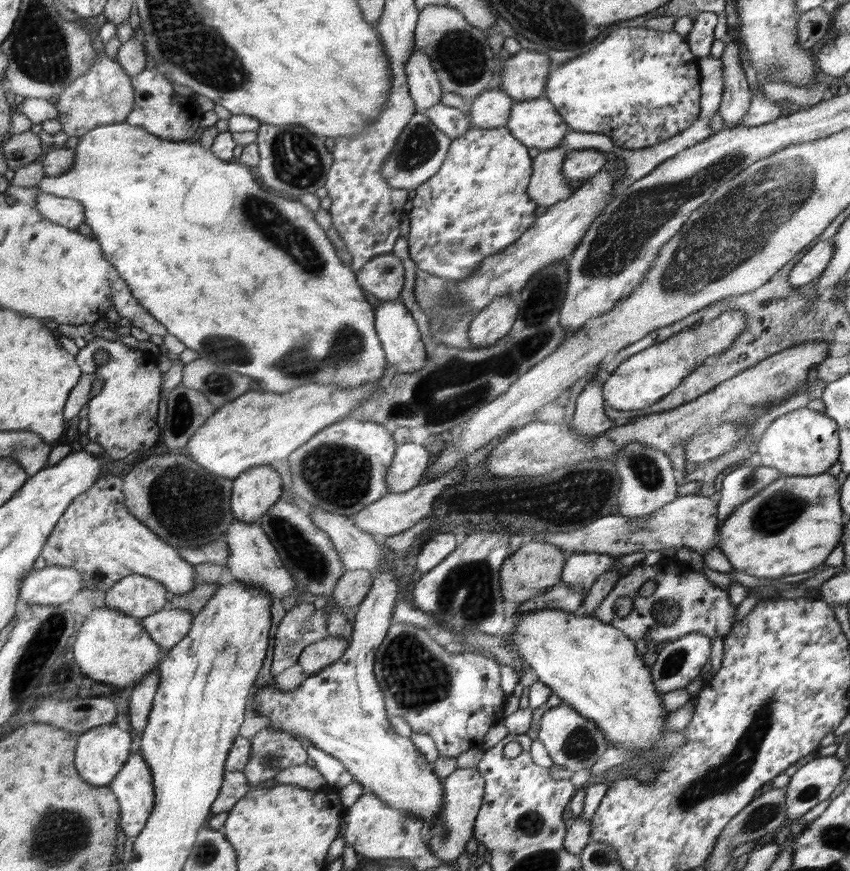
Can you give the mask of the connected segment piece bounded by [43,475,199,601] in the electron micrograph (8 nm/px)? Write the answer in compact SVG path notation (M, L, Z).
M114 475L103 476L92 489L88 490L88 493L84 493L72 503L44 547L43 557L47 562L47 567L64 566L80 571L84 581L83 589L86 592L92 592L94 598L98 600L106 601L108 593L118 582L134 574L142 574L163 582L172 595L191 593L199 582L199 578L194 578L196 566L183 558L178 547L160 538L152 527L131 513L126 504L124 483L125 478Z

